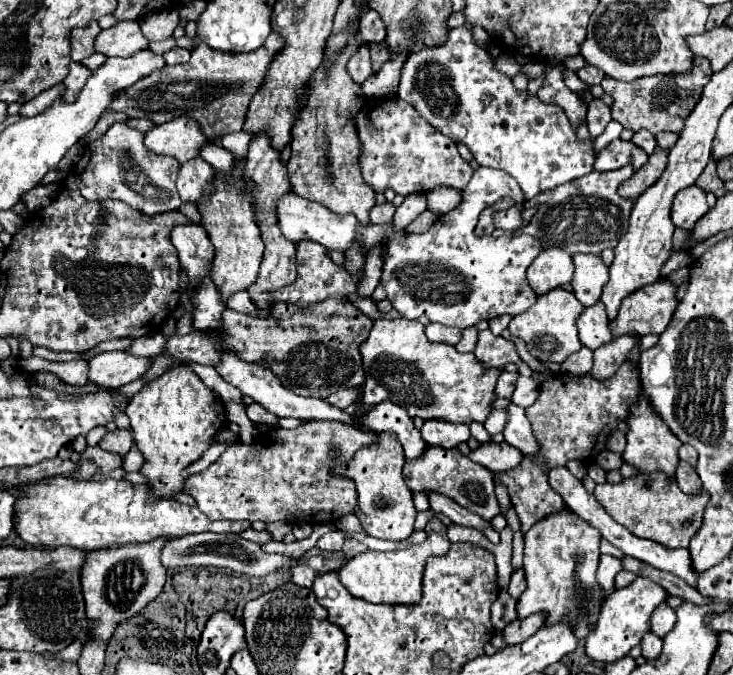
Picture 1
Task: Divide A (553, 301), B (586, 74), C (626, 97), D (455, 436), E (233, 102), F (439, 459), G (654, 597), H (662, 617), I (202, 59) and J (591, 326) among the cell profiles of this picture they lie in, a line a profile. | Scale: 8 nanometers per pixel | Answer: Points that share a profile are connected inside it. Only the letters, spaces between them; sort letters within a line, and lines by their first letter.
A
B
C
D
E I
F
G
H
J

